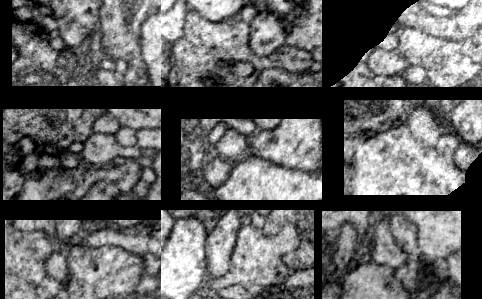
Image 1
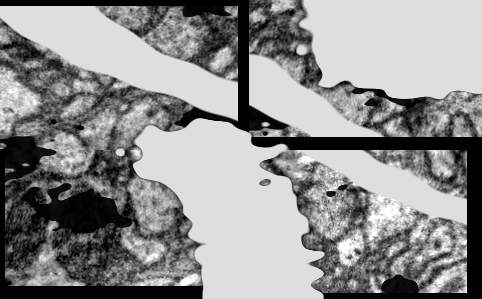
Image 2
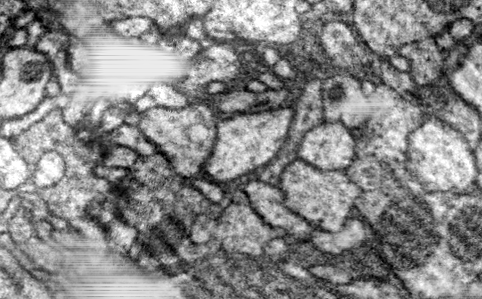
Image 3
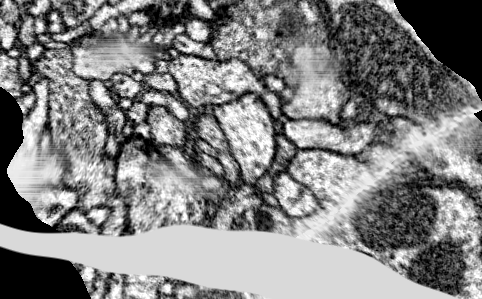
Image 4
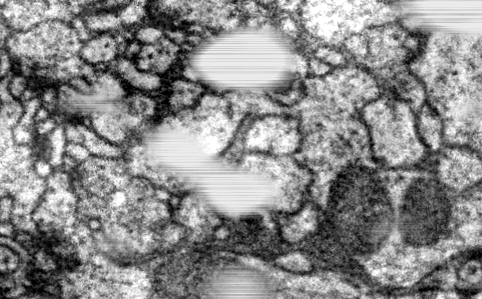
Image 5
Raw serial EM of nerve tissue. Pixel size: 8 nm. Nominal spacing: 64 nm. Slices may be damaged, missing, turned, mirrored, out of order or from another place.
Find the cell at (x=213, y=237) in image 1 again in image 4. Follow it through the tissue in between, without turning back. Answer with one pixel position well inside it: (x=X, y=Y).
(x=305, y=135)

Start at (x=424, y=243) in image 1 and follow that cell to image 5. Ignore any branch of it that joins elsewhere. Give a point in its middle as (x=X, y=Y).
(x=276, y=135)

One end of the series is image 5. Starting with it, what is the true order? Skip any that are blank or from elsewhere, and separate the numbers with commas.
5, 4, 3, 2, 1

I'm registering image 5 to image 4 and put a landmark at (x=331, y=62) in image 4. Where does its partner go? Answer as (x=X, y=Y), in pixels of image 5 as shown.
(x=180, y=243)

